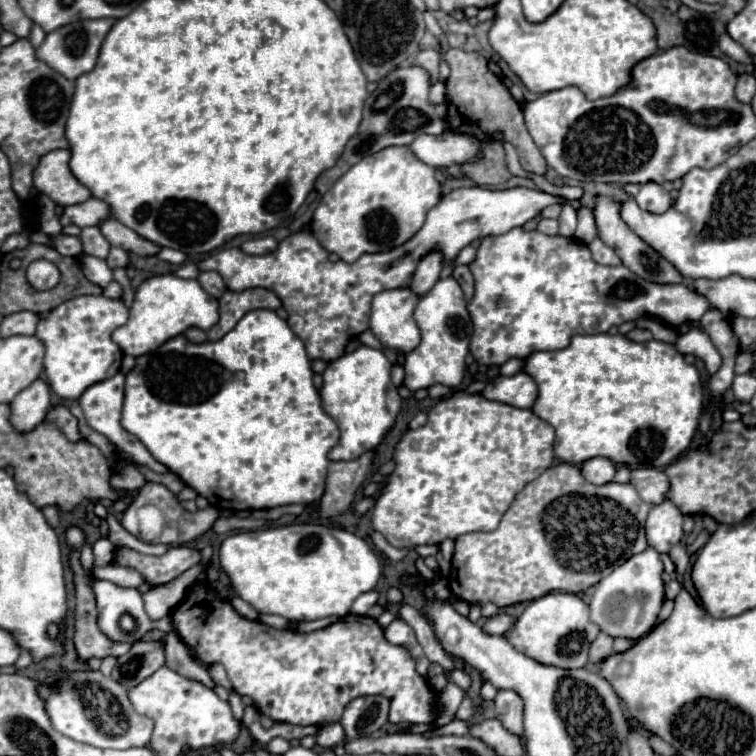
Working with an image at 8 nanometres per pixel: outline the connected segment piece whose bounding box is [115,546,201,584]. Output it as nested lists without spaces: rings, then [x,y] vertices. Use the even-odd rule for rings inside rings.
[[[187,546],[169,548],[163,556],[145,556],[135,550],[123,548],[123,550],[117,550],[117,556],[115,556],[117,564],[139,570],[141,576],[149,584],[169,582],[171,578],[179,576],[181,572],[185,572],[187,568],[197,564],[199,560],[201,560],[199,550],[193,550]]]

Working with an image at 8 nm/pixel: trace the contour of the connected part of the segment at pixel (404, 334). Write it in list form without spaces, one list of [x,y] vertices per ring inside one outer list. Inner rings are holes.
[[[411,286],[385,290],[373,298],[369,328],[387,348],[409,352],[419,344],[419,328],[413,320],[417,302],[419,294],[413,294]]]

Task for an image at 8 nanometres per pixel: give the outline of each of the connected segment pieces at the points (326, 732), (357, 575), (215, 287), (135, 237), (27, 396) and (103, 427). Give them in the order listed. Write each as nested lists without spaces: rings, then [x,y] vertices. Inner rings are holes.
[[[329,724],[329,726],[321,726],[321,732],[317,734],[317,744],[321,748],[333,748],[337,744],[341,744],[345,740],[345,732],[341,728],[341,724]]]
[[[288,524],[231,534],[219,548],[219,564],[229,576],[233,590],[259,614],[279,614],[291,622],[317,620],[333,614],[345,616],[355,598],[373,590],[381,576],[381,564],[363,538],[343,528],[327,528],[321,524]]]
[[[201,272],[201,274],[197,276],[197,280],[199,280],[199,284],[203,286],[203,290],[205,290],[207,294],[215,296],[215,298],[223,296],[225,290],[227,290],[223,278],[221,278],[217,272]]]
[[[105,218],[105,222],[101,222],[99,230],[109,240],[111,246],[119,246],[119,248],[133,252],[133,254],[139,254],[139,256],[157,254],[161,250],[157,244],[141,238],[137,232],[129,230],[125,224],[121,224],[115,218]]]
[[[37,378],[27,390],[19,392],[11,402],[11,424],[19,432],[33,430],[39,422],[45,420],[47,408],[51,404],[49,386]]]
[[[117,372],[113,378],[107,378],[107,380],[101,380],[101,382],[89,386],[89,390],[85,390],[85,392],[81,394],[81,398],[79,398],[79,404],[81,404],[81,408],[83,408],[85,420],[87,420],[87,424],[89,424],[93,430],[97,430],[97,432],[103,434],[105,438],[109,438],[119,450],[127,452],[127,454],[133,458],[133,462],[145,464],[145,466],[149,466],[151,470],[163,474],[163,472],[167,472],[167,468],[165,468],[161,462],[157,462],[157,460],[149,454],[149,450],[147,450],[133,434],[129,434],[127,430],[123,430],[123,426],[119,424],[119,420],[121,420],[121,406],[123,406],[123,388],[125,388],[125,376],[123,376],[121,372]]]

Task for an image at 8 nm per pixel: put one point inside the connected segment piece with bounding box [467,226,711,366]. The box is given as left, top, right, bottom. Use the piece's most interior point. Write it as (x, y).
(533, 292)

